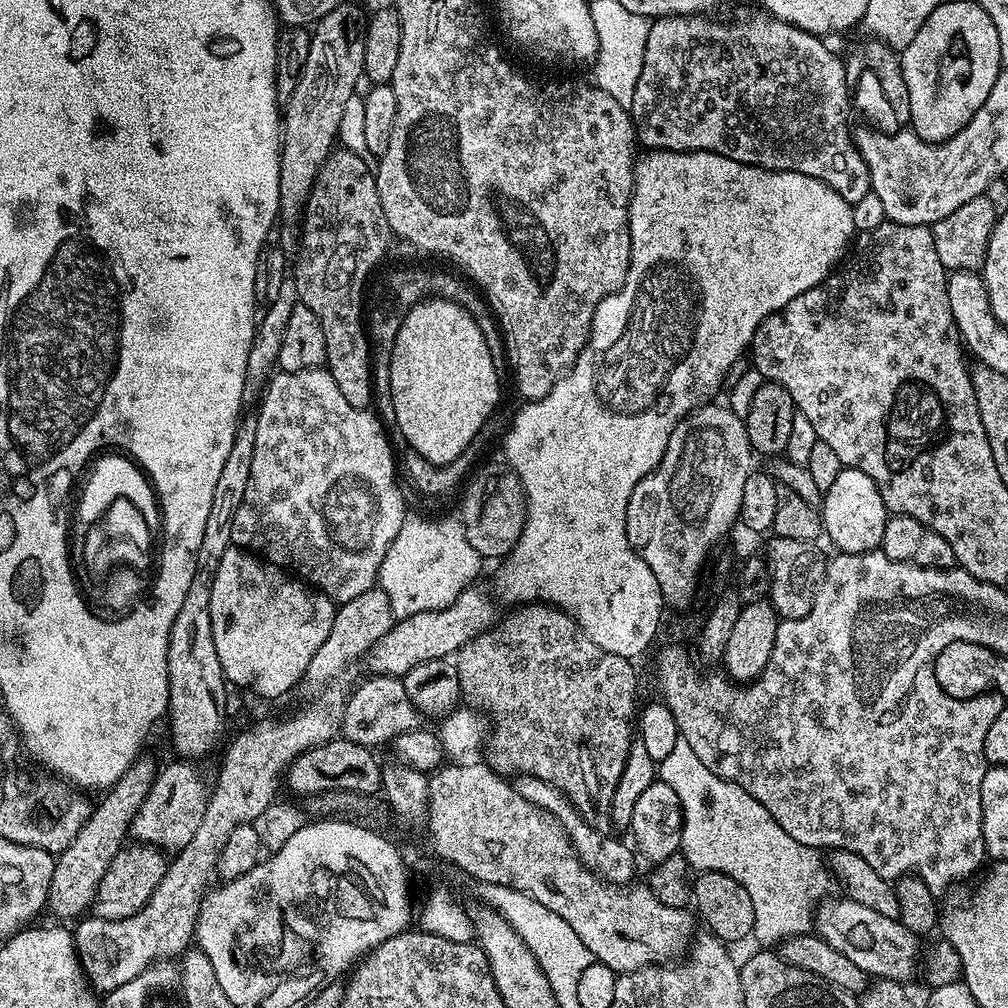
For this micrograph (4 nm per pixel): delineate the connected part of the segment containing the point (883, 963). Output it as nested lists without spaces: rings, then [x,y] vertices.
[[[842,898],[834,904],[823,903],[814,916],[815,933],[828,945],[846,954],[865,975],[876,976],[877,979],[907,981],[914,968],[914,954],[918,942],[907,925],[897,919],[886,918],[876,910],[862,903]]]

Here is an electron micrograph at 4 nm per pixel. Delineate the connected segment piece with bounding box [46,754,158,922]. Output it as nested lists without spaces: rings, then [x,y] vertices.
[[[147,754],[137,756],[120,783],[105,795],[108,797],[100,805],[98,803],[95,805],[92,815],[89,816],[87,823],[80,827],[75,839],[56,856],[54,874],[48,887],[46,908],[60,919],[57,921],[68,922],[64,920],[72,919],[75,921],[89,911],[94,897],[100,891],[100,883],[110,862],[125,847],[124,839],[128,836],[128,827],[131,826],[136,811],[139,813],[143,809],[157,775],[158,764],[155,764]]]

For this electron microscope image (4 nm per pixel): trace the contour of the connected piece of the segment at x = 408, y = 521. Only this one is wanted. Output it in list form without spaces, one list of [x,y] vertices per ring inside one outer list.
[[[405,515],[402,530],[398,530],[398,538],[386,550],[386,558],[382,558],[378,587],[390,598],[393,617],[403,618],[419,612],[433,612],[436,608],[445,608],[455,604],[458,594],[464,590],[480,572],[482,557],[468,541],[468,531],[459,519],[431,520],[428,516]]]

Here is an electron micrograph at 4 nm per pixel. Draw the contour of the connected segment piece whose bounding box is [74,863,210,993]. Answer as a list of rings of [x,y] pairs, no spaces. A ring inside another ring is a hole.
[[[173,863],[165,871],[158,890],[148,899],[146,906],[130,918],[103,920],[93,915],[90,920],[81,919],[74,928],[76,947],[83,963],[90,972],[92,967],[93,974],[100,979],[103,991],[113,992],[163,958],[179,957],[193,943],[200,902],[209,888],[208,880],[190,876],[188,868]]]

